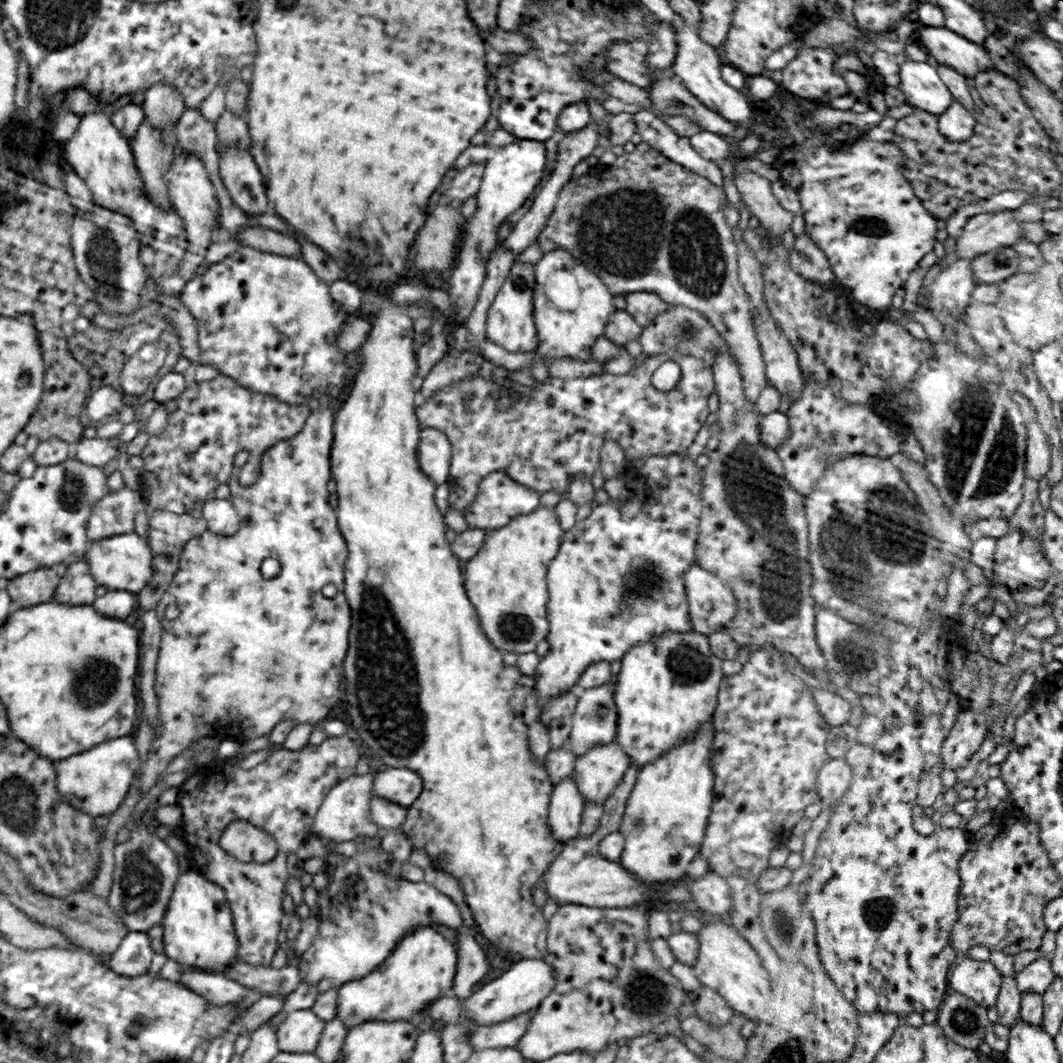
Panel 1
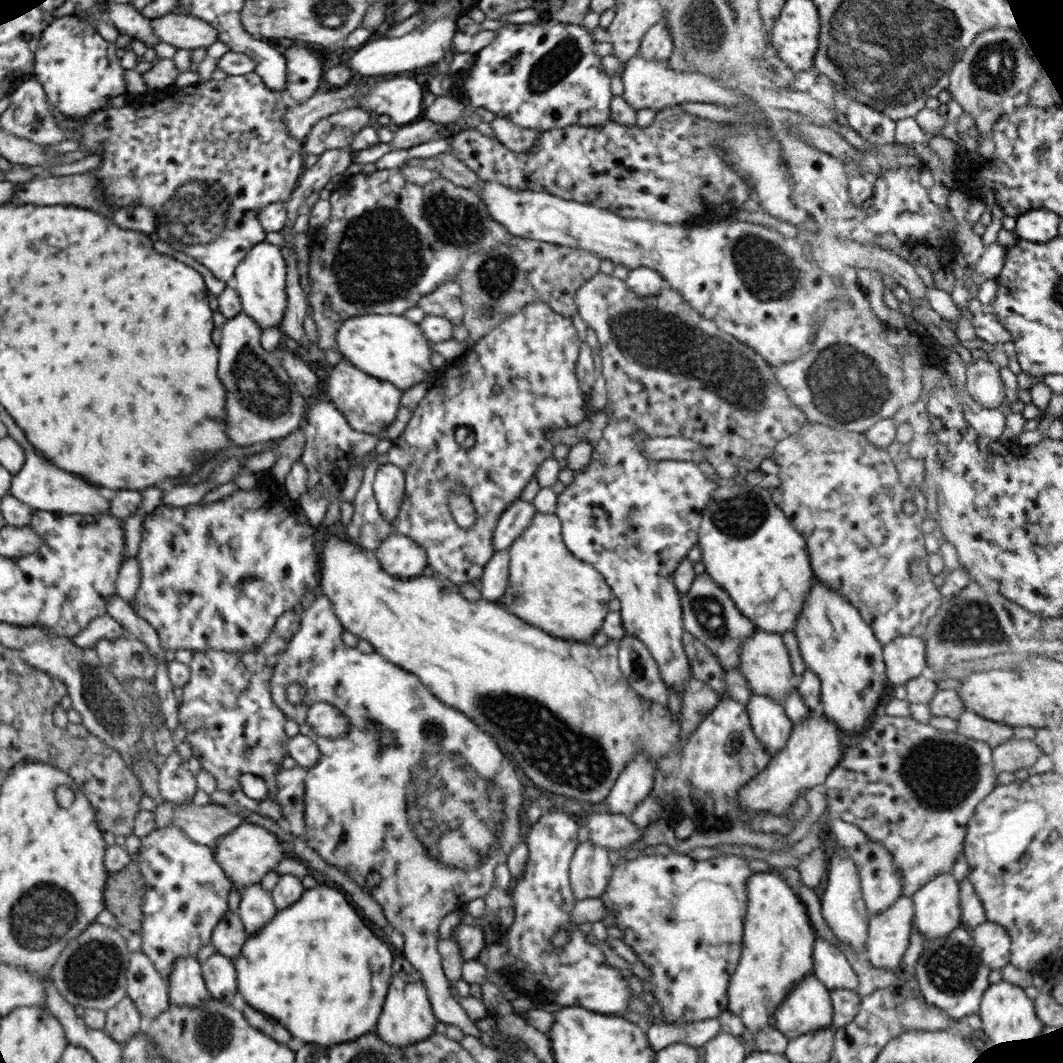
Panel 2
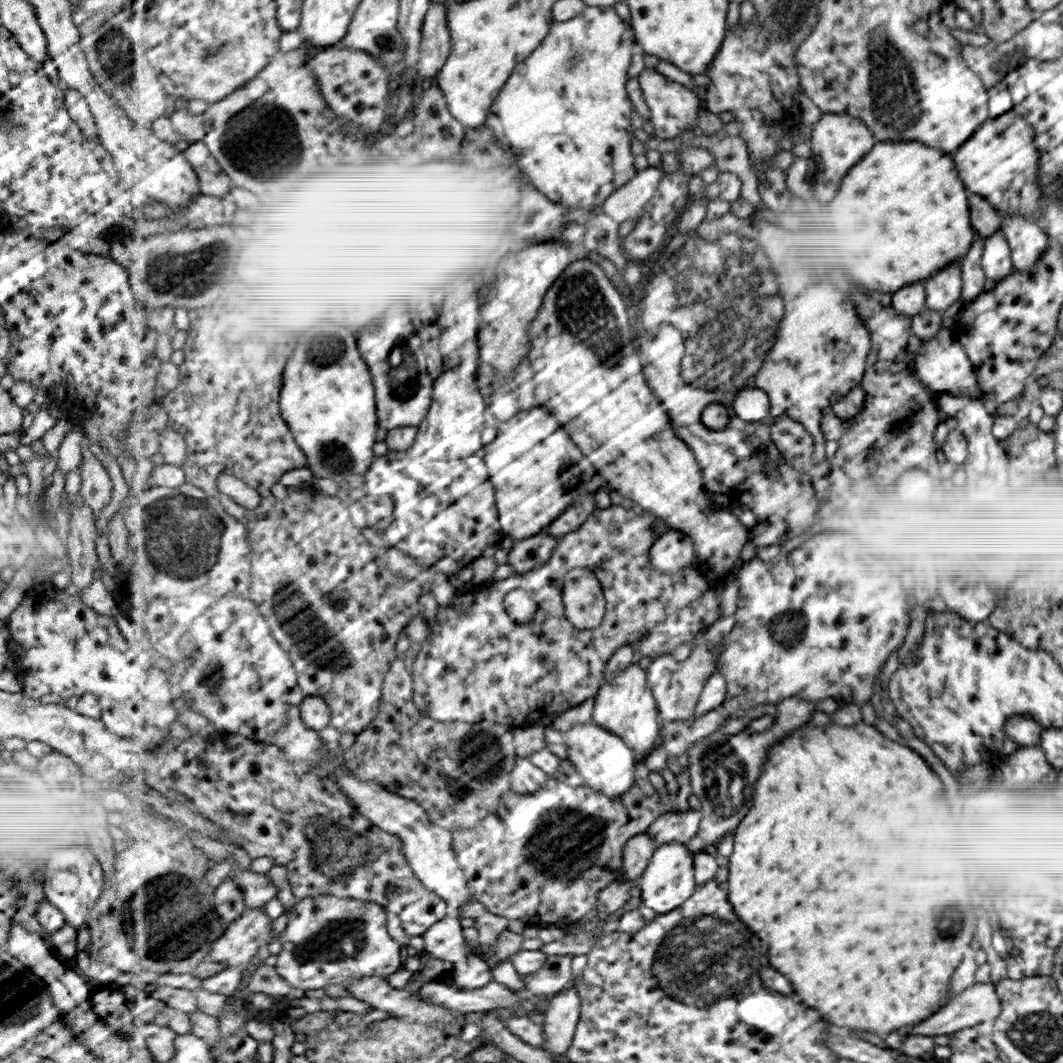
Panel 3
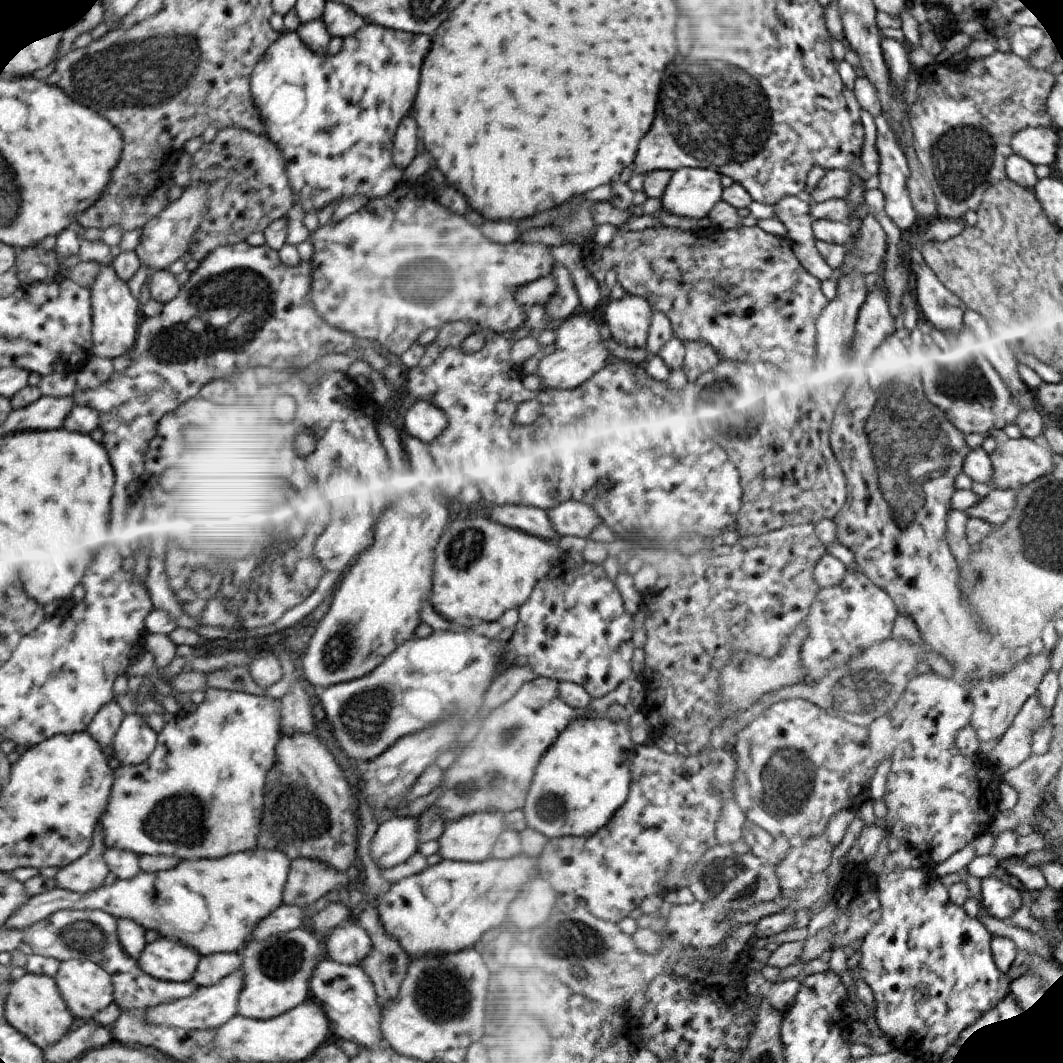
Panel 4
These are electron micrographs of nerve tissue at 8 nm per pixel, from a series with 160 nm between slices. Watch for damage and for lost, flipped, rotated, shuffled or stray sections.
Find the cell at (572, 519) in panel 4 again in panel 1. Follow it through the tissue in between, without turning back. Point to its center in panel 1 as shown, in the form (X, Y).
(496, 499)

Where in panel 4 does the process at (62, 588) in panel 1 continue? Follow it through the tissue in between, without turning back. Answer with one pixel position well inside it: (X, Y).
(46, 412)

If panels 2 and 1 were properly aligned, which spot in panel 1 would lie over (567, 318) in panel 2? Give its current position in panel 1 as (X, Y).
(709, 407)

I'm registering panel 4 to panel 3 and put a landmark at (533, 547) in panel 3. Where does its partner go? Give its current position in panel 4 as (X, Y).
(551, 518)

